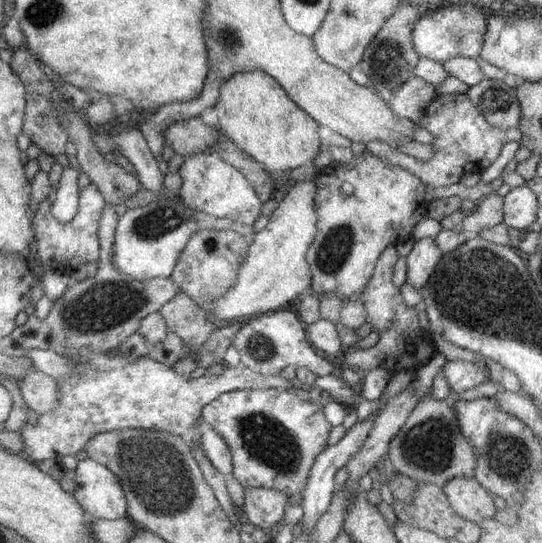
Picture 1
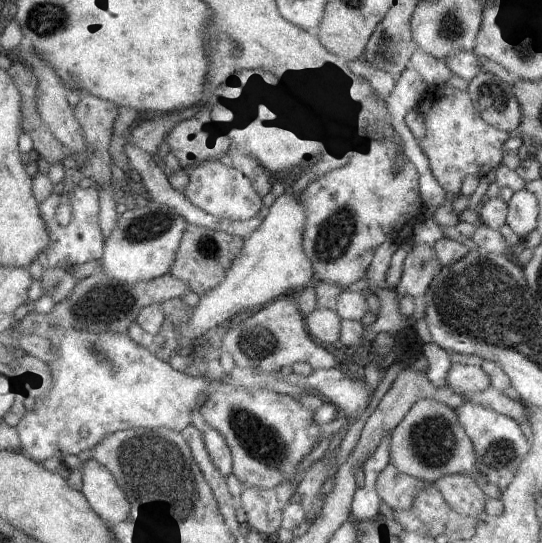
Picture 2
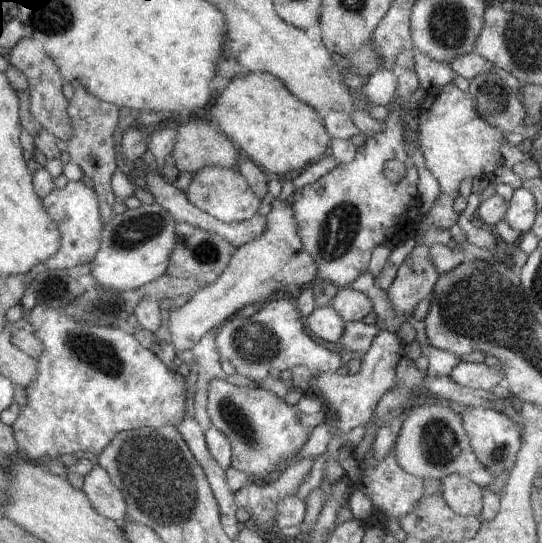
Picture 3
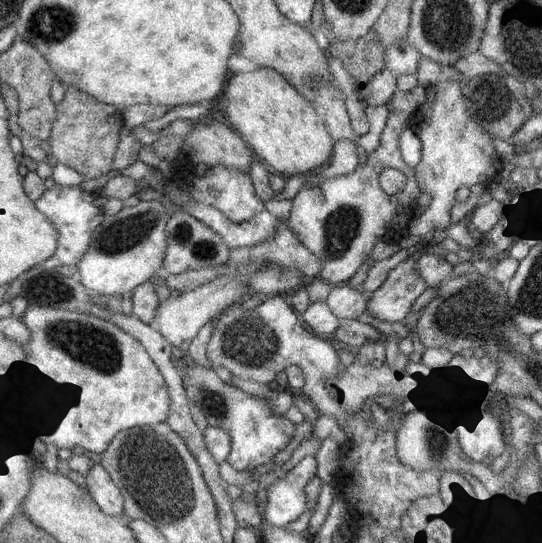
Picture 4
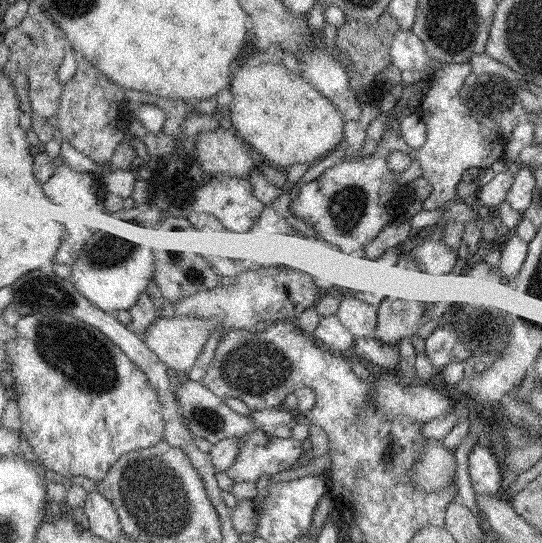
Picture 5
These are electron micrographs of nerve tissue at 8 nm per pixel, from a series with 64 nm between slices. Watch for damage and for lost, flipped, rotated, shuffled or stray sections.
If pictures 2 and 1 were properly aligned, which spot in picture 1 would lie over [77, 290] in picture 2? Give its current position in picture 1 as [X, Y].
[74, 297]

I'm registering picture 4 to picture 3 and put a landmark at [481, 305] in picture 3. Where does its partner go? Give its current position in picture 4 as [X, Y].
[470, 307]

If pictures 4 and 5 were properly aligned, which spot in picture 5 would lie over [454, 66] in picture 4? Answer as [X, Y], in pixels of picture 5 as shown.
[460, 63]

